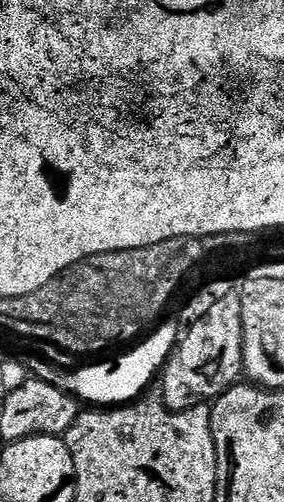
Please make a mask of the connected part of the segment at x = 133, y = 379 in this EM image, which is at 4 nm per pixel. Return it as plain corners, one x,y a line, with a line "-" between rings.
157,331
153,332
155,335
151,339
143,338
141,342
134,345
139,347
131,346
129,348
131,351
127,355
122,355
111,363
94,363
91,367
82,367
79,371
72,372
71,375
57,376
58,386
86,405
126,405
137,400
141,396
138,394
153,379
155,382
156,376
165,367
166,360
176,346
176,335
170,331

